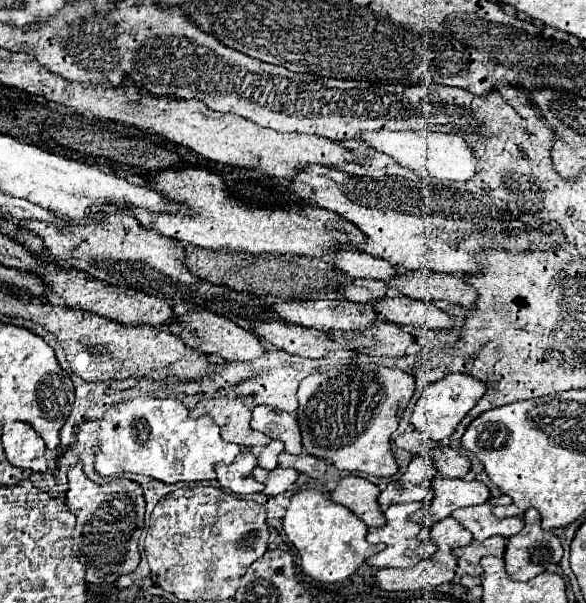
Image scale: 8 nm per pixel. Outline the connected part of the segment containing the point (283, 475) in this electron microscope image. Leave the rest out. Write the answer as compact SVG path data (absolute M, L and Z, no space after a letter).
M257 467L255 469L255 477L265 485L265 495L279 495L279 493L285 493L291 489L291 485L297 481L299 477L299 471L295 469L273 469L273 471L267 471L267 469L261 469Z

